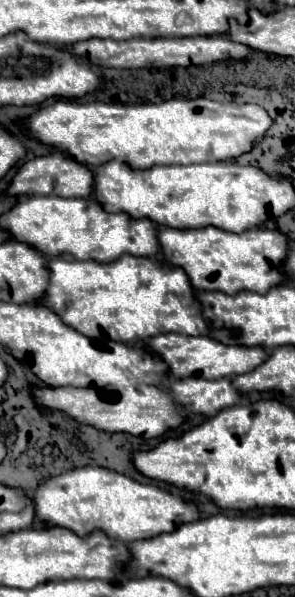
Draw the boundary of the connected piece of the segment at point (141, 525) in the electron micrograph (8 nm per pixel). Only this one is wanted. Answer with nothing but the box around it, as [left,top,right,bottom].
[31,467,199,543]

